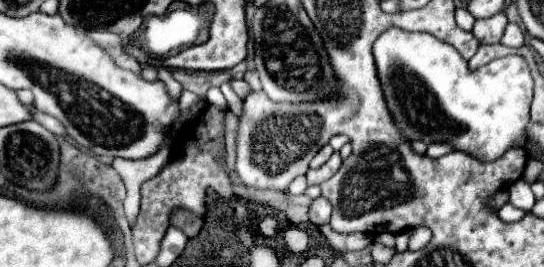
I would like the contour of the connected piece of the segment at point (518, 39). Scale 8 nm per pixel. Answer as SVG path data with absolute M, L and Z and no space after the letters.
M508 24L504 30L504 36L500 40L504 46L512 46L512 48L520 48L524 46L524 32L516 26L516 24Z

